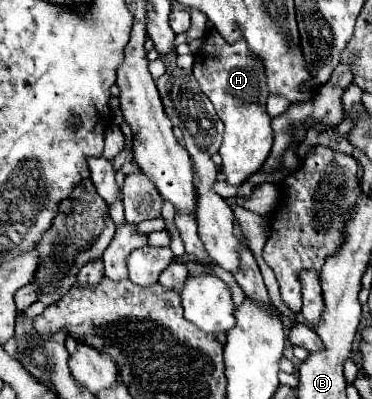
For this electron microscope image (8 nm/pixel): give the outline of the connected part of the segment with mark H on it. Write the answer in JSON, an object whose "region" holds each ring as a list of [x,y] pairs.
{"region":[[[207,23],[203,47],[195,53],[195,57],[193,77],[197,79],[209,101],[215,105],[219,119],[225,123],[225,135],[219,149],[219,155],[223,159],[221,171],[225,173],[227,183],[241,185],[249,175],[257,173],[263,167],[273,145],[271,117],[265,111],[269,97],[265,67],[261,65],[261,59],[257,59],[257,55],[251,53],[251,49],[245,45],[245,39],[225,43],[225,39],[217,35],[217,29],[213,29],[211,23]]]}

